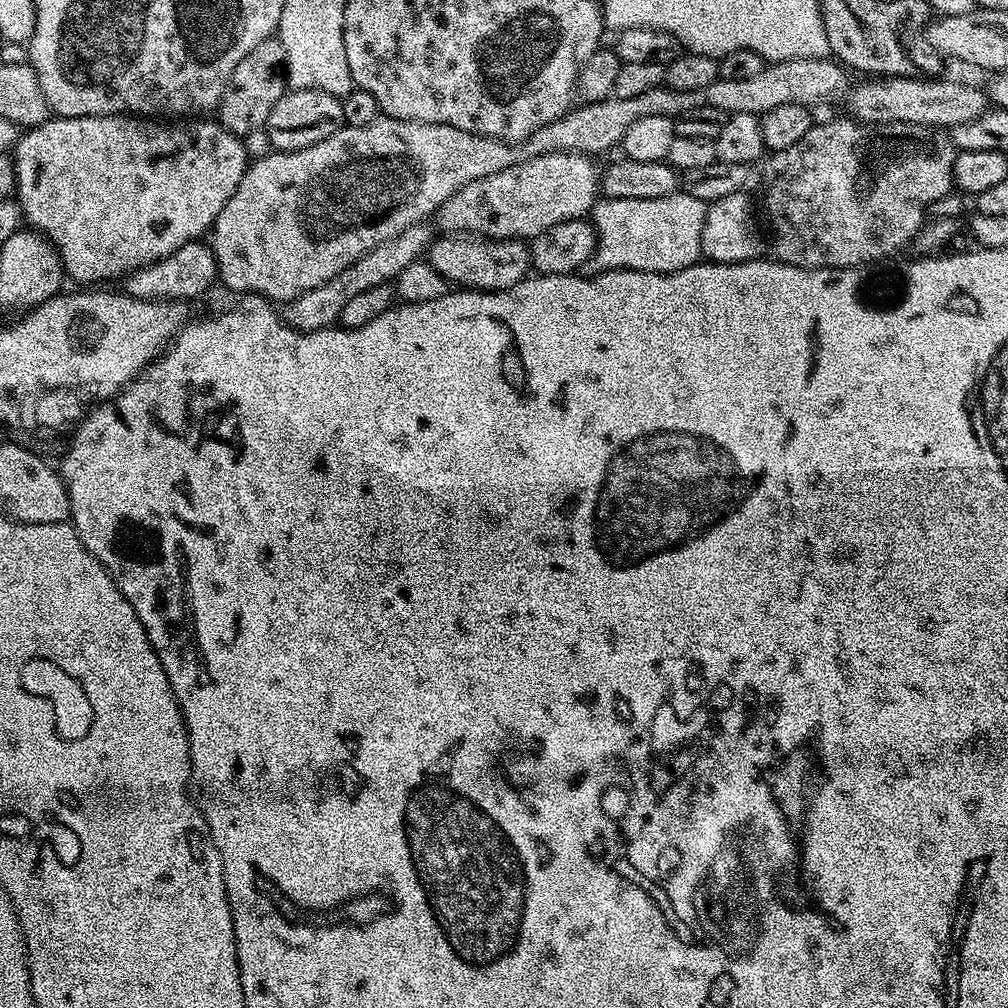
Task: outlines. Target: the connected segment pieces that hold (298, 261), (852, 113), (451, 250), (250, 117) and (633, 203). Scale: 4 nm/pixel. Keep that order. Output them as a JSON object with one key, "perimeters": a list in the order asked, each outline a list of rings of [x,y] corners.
{"perimeters":[[[[798,58],[797,60],[777,60],[769,63],[759,74],[753,74],[751,78],[741,80],[715,80],[714,82],[710,82],[710,86],[704,87],[703,90],[674,90],[663,83],[654,86],[654,90],[646,90],[643,94],[638,94],[635,98],[618,98],[617,96],[611,95],[607,100],[603,100],[602,102],[594,102],[593,104],[581,103],[579,106],[569,110],[562,118],[558,118],[554,122],[550,122],[546,126],[534,130],[534,134],[530,134],[530,138],[526,138],[523,142],[509,143],[507,140],[495,140],[489,136],[479,136],[473,132],[458,130],[454,126],[446,126],[445,124],[422,124],[419,120],[390,120],[381,118],[375,120],[370,126],[358,126],[357,128],[345,126],[334,134],[330,134],[330,138],[322,138],[322,142],[314,142],[314,146],[306,146],[302,150],[294,150],[293,152],[272,150],[268,155],[253,159],[249,163],[248,168],[244,172],[242,182],[238,182],[234,194],[230,194],[226,206],[222,206],[218,218],[213,222],[210,229],[210,237],[212,236],[212,240],[210,239],[210,247],[216,259],[216,274],[221,285],[224,283],[230,291],[240,292],[236,294],[255,294],[264,297],[265,300],[287,302],[298,298],[302,294],[306,294],[306,290],[315,290],[318,286],[322,286],[322,282],[330,282],[330,278],[334,278],[334,274],[346,270],[346,266],[350,266],[358,258],[362,258],[370,250],[374,250],[382,242],[386,242],[386,238],[394,238],[398,234],[402,234],[402,230],[406,230],[406,226],[414,226],[415,224],[427,221],[429,217],[439,210],[442,202],[446,202],[458,190],[462,190],[462,186],[466,186],[478,178],[486,178],[490,174],[498,174],[498,170],[506,170],[510,166],[521,164],[523,160],[528,160],[531,156],[541,156],[542,154],[550,154],[551,152],[578,152],[582,156],[596,158],[599,157],[599,152],[608,152],[615,144],[616,147],[623,145],[626,130],[630,130],[630,126],[634,126],[634,122],[639,122],[642,118],[678,118],[682,114],[686,114],[690,110],[701,108],[702,106],[710,106],[714,110],[722,110],[726,114],[754,114],[758,117],[763,116],[765,112],[776,109],[777,106],[790,106],[791,104],[817,106],[816,104],[824,104],[827,100],[834,99],[835,96],[841,95],[840,97],[843,97],[849,91],[850,83],[848,84],[847,75],[849,76],[849,73],[846,71],[844,65],[835,59]]],[[[911,75],[893,76],[891,78],[876,78],[870,84],[860,84],[847,93],[848,100],[847,115],[861,124],[892,124],[902,122],[903,124],[921,124],[927,128],[937,130],[951,130],[957,128],[962,122],[970,122],[988,111],[990,101],[988,93],[983,87],[975,88],[972,84],[963,84],[960,80],[932,80],[936,78],[916,78],[912,80]]],[[[440,234],[433,239],[428,245],[426,259],[430,266],[434,266],[434,270],[438,270],[438,274],[442,274],[442,278],[446,278],[449,285],[455,286],[460,290],[475,290],[478,292],[501,292],[502,290],[510,290],[514,286],[518,286],[518,282],[528,279],[530,269],[532,268],[532,253],[529,245],[523,240],[490,240],[482,236],[473,236],[471,234]]],[[[279,38],[264,40],[254,46],[238,66],[226,86],[224,96],[220,99],[218,122],[227,132],[245,138],[251,131],[263,129],[270,118],[270,110],[278,106],[278,98],[286,91],[286,73],[284,70],[284,47]]],[[[683,190],[666,198],[597,199],[590,213],[592,225],[596,227],[596,249],[586,265],[587,271],[599,274],[629,268],[631,272],[677,272],[699,264],[702,260],[702,226],[707,213],[705,201]]]]}

